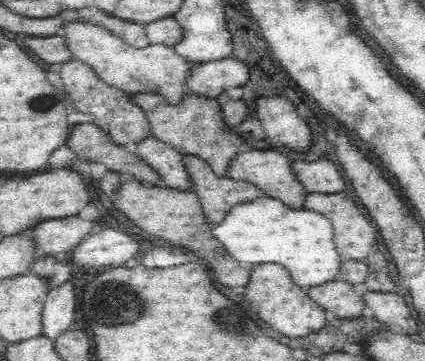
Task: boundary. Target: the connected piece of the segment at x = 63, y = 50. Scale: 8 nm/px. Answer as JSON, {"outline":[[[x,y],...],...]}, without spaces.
{"outline":[[[24,36],[24,45],[48,63],[66,63],[74,59],[74,53],[66,36],[34,37]]]}

